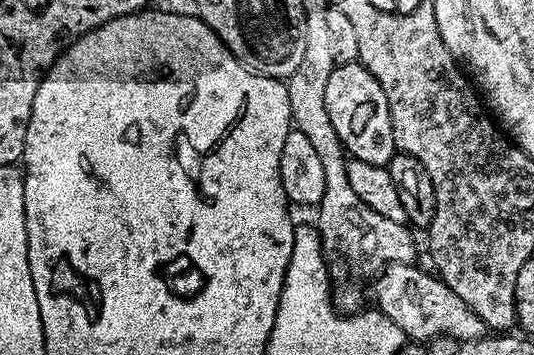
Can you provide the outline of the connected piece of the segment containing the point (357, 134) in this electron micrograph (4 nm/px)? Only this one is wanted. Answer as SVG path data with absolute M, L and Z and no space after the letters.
M359 62L338 64L331 70L331 79L327 82L327 114L331 114L335 134L352 159L380 168L388 165L395 149L387 94L383 94L383 86Z

